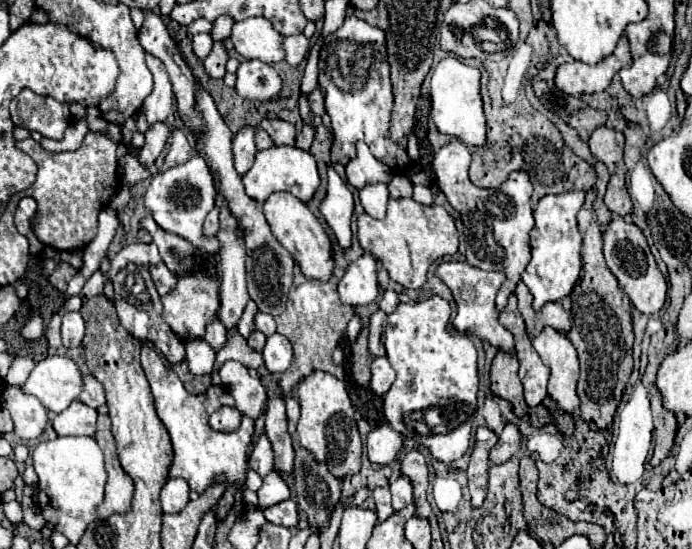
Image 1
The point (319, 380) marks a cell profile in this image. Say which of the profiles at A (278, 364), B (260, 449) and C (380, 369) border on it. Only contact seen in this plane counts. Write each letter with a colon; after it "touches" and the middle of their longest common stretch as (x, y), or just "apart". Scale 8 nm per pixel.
A: apart
B: apart
C: apart

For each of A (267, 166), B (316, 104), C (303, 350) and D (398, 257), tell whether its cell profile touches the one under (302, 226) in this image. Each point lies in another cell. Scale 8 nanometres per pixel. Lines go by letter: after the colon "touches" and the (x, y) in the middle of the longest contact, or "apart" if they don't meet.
A: touches (286, 191)
B: apart
C: touches (314, 278)
D: apart

